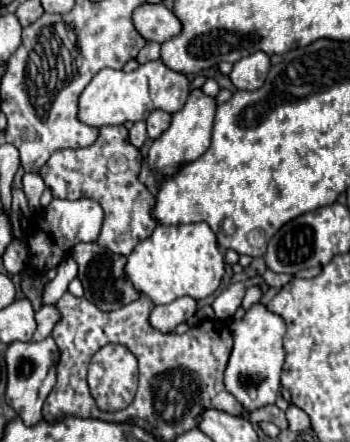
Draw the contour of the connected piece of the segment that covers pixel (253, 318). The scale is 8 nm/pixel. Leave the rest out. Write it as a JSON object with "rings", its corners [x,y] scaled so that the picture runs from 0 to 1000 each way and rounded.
{"rings":[[[749,683],[720,688],[691,724],[663,724],[657,747],[669,756],[669,792],[640,846],[646,882],[703,923],[726,928],[760,914],[783,914],[800,887],[800,842],[811,824],[806,765],[817,756],[817,729],[806,715],[771,706]]]}

